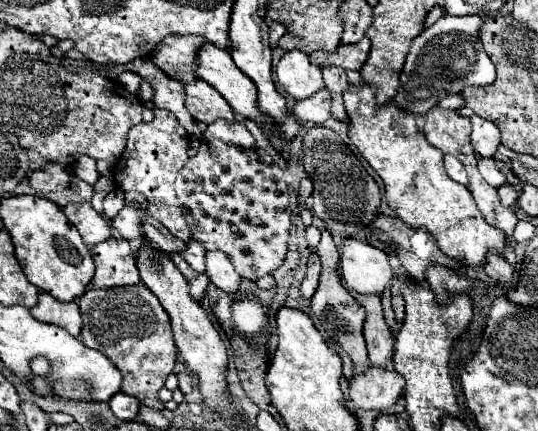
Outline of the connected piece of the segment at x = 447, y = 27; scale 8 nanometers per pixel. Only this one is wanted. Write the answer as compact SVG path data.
M441 16L433 26L413 38L405 68L401 70L401 86L393 98L399 110L425 116L439 100L461 94L469 86L487 86L495 80L495 72L487 72L487 54L481 46L479 30L487 16Z

